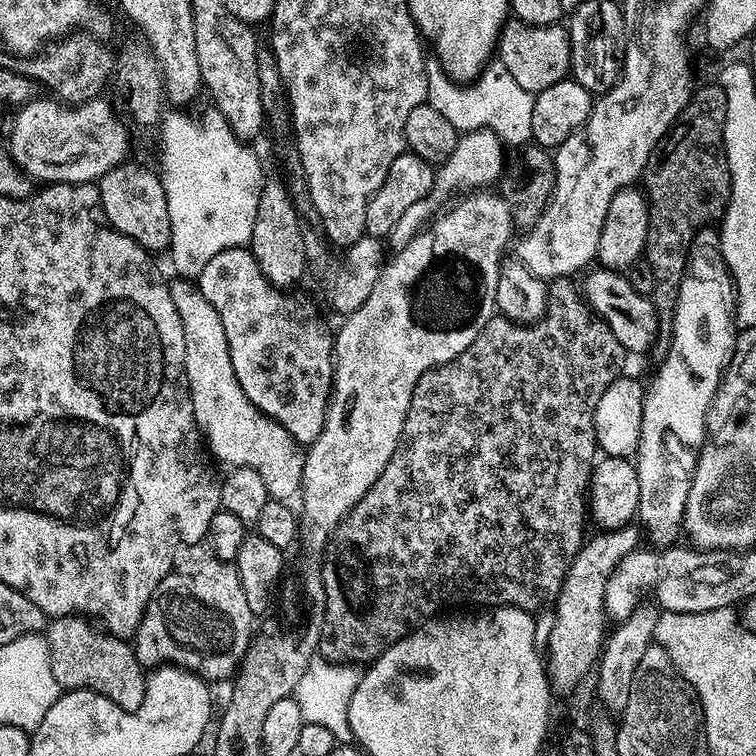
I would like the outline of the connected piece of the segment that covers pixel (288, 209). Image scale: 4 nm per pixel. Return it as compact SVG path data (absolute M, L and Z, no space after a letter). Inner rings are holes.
M269 179L264 185L258 202L258 214L254 218L250 251L262 274L275 288L281 290L295 289L292 287L303 278L304 271L310 268L306 246L302 246L302 226L298 226L298 214L283 179Z

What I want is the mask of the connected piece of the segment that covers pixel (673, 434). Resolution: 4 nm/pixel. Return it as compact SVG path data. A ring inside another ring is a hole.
M715 227L700 229L690 242L688 271L680 281L680 293L676 299L676 312L672 315L672 338L668 353L659 361L660 369L652 381L647 381L642 406L642 434L634 457L638 481L638 520L644 523L643 531L656 546L672 546L682 536L684 507L690 494L692 476L700 449L708 438L708 411L714 402L714 394L724 376L724 369L732 359L738 332L734 327L734 285L728 263L720 249L720 234Z

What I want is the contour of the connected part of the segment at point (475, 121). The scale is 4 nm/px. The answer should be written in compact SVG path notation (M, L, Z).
M432 58L426 63L428 79L428 98L426 103L434 106L438 114L443 114L456 131L477 132L486 128L505 145L520 144L524 146L532 140L532 123L534 122L533 93L522 90L518 82L511 76L510 70L499 62L489 63L479 77L470 84L458 84L451 80L442 70L440 61Z

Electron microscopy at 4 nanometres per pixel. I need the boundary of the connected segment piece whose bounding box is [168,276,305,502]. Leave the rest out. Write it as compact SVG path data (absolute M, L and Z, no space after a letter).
M176 276L169 281L168 289L182 322L188 389L192 391L196 424L206 437L209 453L221 465L228 464L229 469L258 470L271 499L291 501L300 490L305 449L278 421L271 420L246 398L230 362L230 346L226 342L226 330L222 330L222 318L218 318L218 310L210 306L206 294L202 294L199 283Z

